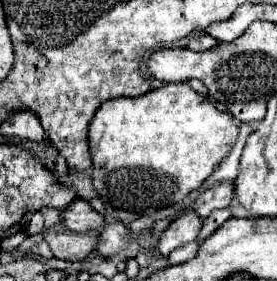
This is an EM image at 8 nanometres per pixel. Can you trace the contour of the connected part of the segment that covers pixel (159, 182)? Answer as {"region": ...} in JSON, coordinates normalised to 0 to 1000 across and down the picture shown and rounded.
{"region":[[[625,295],[552,317],[509,345],[422,345],[350,388],[321,445],[321,516],[336,559],[336,658],[357,701],[408,737],[458,744],[502,765],[552,765],[625,722],[661,715],[690,680],[791,594],[863,488],[863,445],[827,395],[791,395],[755,359],[704,331],[682,295]]]}

